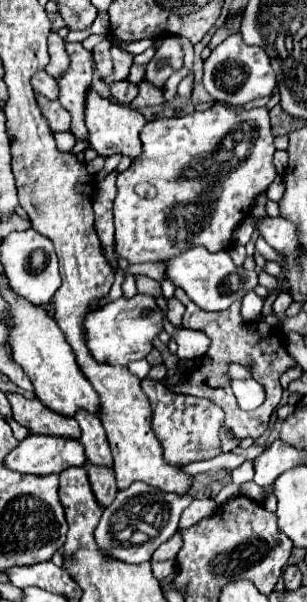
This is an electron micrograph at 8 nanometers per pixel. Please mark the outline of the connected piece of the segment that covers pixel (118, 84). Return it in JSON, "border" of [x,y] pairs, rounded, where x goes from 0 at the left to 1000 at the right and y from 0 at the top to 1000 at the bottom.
{"border":[[[420,131],[375,135],[375,138],[355,141],[355,148],[362,148],[362,158],[401,174],[420,174],[440,164],[440,158],[446,158],[446,141],[427,138]]]}

